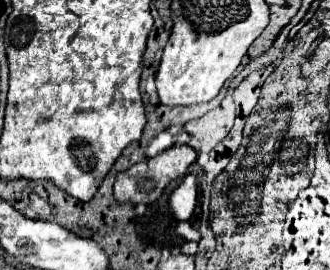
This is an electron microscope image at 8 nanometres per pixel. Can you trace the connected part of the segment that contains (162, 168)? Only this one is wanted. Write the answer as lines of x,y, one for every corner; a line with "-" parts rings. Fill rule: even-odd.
174,145
162,153
158,153
156,157
150,157
150,159
144,159
136,165
132,165
130,169
122,171
116,175
116,183
114,183
114,199
118,203
132,203
132,205
138,205
138,203
152,203
156,201
164,187
176,179
176,177
182,177
188,167
196,161
196,151
190,147
190,145

